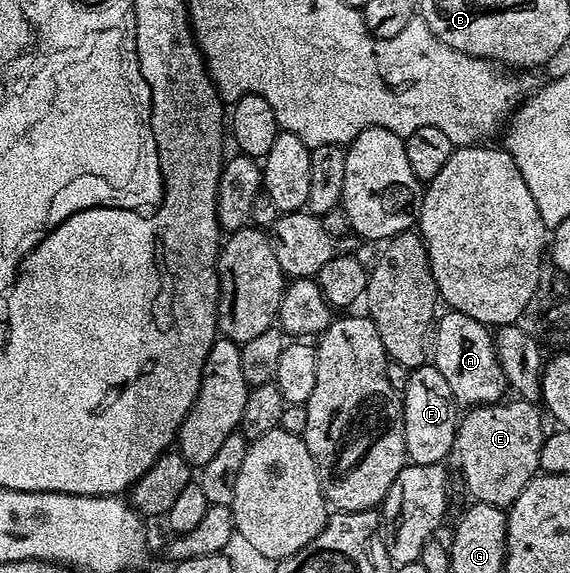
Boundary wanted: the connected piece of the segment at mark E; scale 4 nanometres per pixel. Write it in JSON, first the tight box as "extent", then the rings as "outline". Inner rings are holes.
{"extent":[455,399,547,510],"outline":[[[502,399],[493,405],[475,405],[468,410],[469,413],[457,422],[457,443],[455,446],[455,458],[461,464],[461,477],[469,488],[474,502],[482,501],[488,505],[494,505],[500,509],[508,510],[509,506],[523,495],[523,487],[531,483],[538,476],[541,464],[539,463],[539,451],[543,447],[547,436],[547,429],[541,426],[543,413],[536,404],[522,399]]]}

